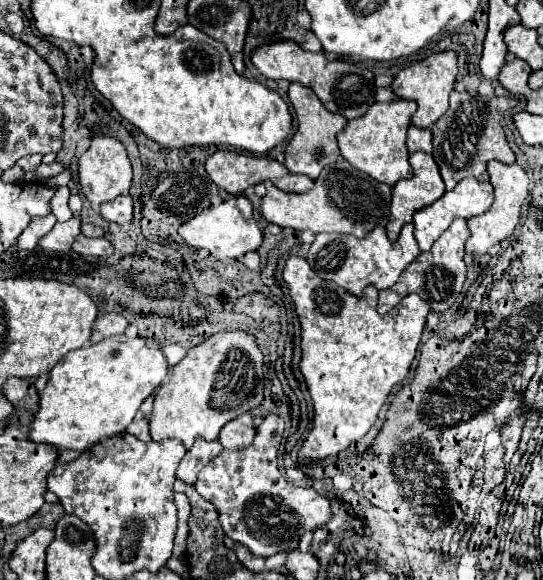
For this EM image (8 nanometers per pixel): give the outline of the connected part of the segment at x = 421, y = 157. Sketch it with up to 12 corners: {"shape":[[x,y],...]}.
{"shape":[[412,153],[412,179],[392,187],[390,241],[414,213],[444,195],[438,165]]}

